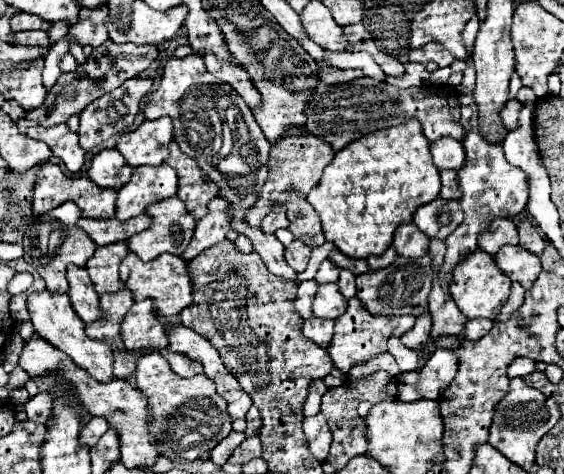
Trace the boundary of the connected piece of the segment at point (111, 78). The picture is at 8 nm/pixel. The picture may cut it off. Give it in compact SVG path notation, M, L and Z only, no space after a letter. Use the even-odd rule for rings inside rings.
M109 41L109 43L101 45L101 53L105 53L101 59L89 57L89 61L85 65L79 65L71 73L59 75L59 79L57 79L55 87L49 91L45 103L35 111L26 112L26 118L37 121L43 127L53 127L53 125L65 123L71 115L79 115L91 101L121 87L121 83L125 83L125 79L133 79L139 73L143 73L149 67L149 63L157 59L159 49L155 45L133 45L133 43L125 43L119 47ZM103 47L111 47L111 49L103 49Z

